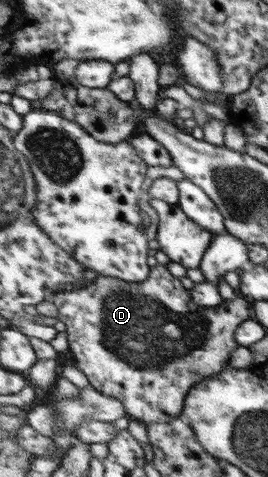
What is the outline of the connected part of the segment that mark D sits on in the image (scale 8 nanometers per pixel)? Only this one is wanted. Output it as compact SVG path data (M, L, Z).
M162 264L152 268L150 277L142 283L128 283L122 279L100 275L93 282L88 282L88 284L80 288L78 287L78 290L56 293L51 300L58 306L59 315L56 318L64 323L67 328L69 352L74 366L88 378L90 384L97 388L101 394L120 400L122 407L126 407L126 411L129 412L128 417L137 418L145 422L146 425L153 424L153 422L172 422L175 420L177 416L183 414L185 400L188 392L193 388L193 384L223 372L225 363L231 360L233 352L239 347L238 340L236 340L236 331L239 330L242 323L250 319L250 306L252 306L252 302L245 296L242 296L240 292L236 294L236 299L223 301L218 307L198 306L196 302L192 301L192 290L186 290L184 282L180 282L178 278L175 278L171 274L171 270L168 270L168 266L162 266Z

